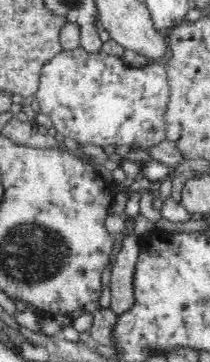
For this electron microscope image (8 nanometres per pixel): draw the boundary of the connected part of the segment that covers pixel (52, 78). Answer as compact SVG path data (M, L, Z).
M76 46L72 50L60 50L43 63L39 69L38 89L35 91L34 99L38 101L41 113L52 120L53 127L56 127L59 138L70 137L79 144L91 143L104 148L106 145L136 145L136 147L152 147L155 143L166 140L165 113L171 97L169 86L169 73L166 71L164 62L152 62L144 67L132 67L127 65L123 58L106 54L102 50L86 50L82 46Z

